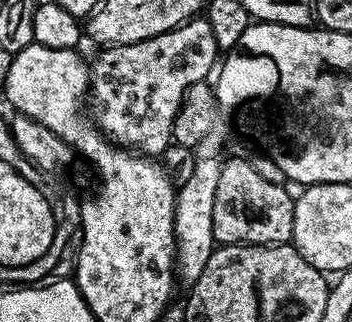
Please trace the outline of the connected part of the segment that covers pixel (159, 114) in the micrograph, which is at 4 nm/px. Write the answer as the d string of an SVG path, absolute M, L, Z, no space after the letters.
M196 18L160 36L142 40L136 44L107 46L100 52L103 53L96 58L95 64L93 60L89 68L90 119L95 121L96 128L112 144L120 148L134 150L144 156L162 157L163 152L173 142L175 119L179 108L183 105L187 91L194 84L204 83L208 79L207 75L211 71L211 75L216 71L221 49L217 38L213 38L211 23L206 18Z

